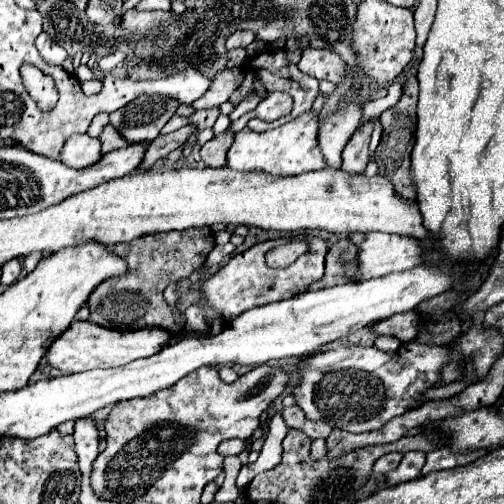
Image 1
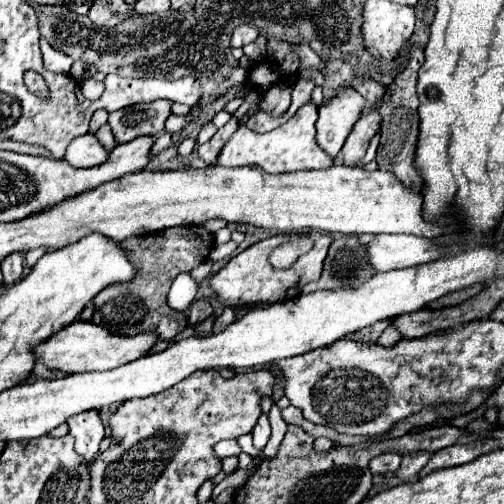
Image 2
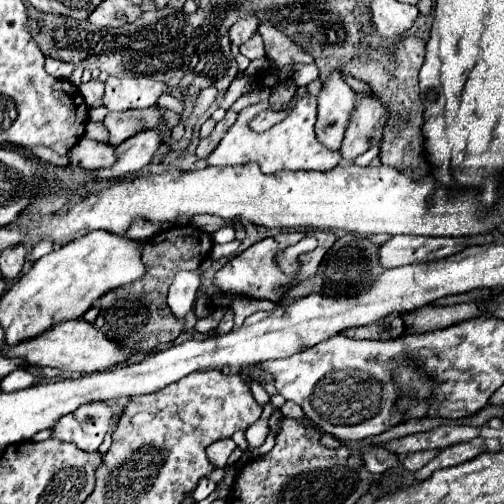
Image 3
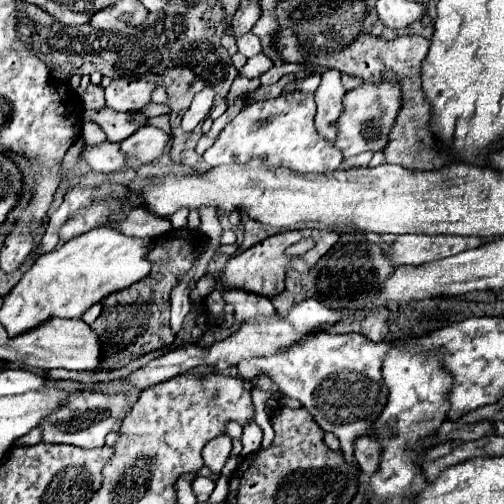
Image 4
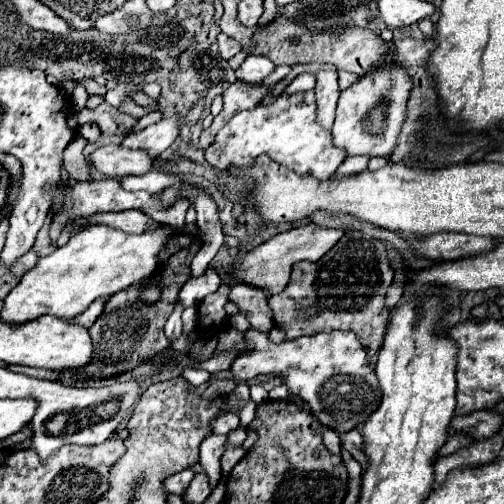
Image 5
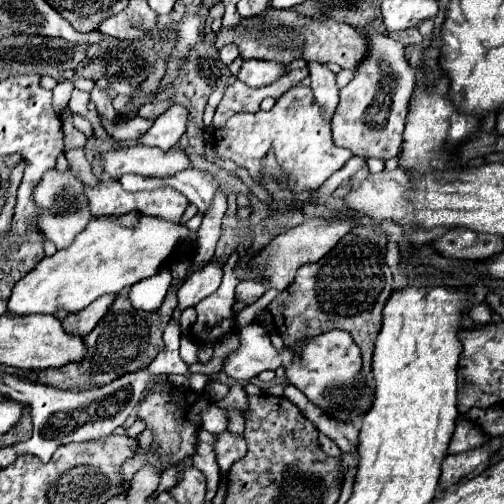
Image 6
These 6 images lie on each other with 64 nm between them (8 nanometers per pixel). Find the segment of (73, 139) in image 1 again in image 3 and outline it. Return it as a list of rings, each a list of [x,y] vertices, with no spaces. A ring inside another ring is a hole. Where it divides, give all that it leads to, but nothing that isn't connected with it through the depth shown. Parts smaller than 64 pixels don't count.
[[[82,136],[68,152],[70,164],[80,166],[86,170],[98,170],[98,168],[108,168],[116,162],[114,146],[112,144],[102,144],[96,140],[90,140]]]

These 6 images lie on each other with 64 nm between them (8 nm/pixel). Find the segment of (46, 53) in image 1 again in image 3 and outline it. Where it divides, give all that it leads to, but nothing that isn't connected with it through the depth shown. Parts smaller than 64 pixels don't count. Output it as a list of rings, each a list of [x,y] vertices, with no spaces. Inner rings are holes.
[[[46,56],[46,72],[56,76],[56,78],[70,78],[74,66],[70,62],[64,62],[64,60],[58,60],[58,58],[52,58],[52,56]]]

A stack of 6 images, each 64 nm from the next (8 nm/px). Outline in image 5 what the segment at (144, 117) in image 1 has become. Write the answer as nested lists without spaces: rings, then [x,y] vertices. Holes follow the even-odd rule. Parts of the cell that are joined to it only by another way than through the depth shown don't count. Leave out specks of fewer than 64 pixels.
[[[102,102],[95,109],[83,109],[77,113],[77,121],[79,125],[96,123],[100,126],[102,134],[106,134],[106,136],[126,136],[138,122],[136,118],[120,112],[118,108],[110,106],[108,102]]]

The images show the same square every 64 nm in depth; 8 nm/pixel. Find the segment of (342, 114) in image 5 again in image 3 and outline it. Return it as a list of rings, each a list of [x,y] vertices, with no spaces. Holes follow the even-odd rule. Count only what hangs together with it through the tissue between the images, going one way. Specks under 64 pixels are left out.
[[[358,94],[360,100],[356,104],[356,112],[352,112],[352,120],[346,128],[342,142],[342,158],[352,162],[356,156],[364,154],[372,144],[382,140],[382,128],[386,124],[386,108],[378,102],[374,94]]]

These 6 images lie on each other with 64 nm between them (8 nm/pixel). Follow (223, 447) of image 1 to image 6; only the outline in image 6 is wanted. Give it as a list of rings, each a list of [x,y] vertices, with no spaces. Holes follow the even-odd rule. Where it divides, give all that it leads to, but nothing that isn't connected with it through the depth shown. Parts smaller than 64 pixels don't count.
[[[200,430],[200,436],[198,436],[198,446],[196,446],[196,454],[192,456],[192,462],[194,466],[204,472],[206,480],[208,480],[208,492],[206,492],[206,502],[210,502],[216,494],[216,488],[218,488],[218,482],[220,482],[220,468],[218,468],[218,462],[216,462],[216,452],[214,452],[214,442],[216,442],[216,436],[206,432],[206,430]]]

